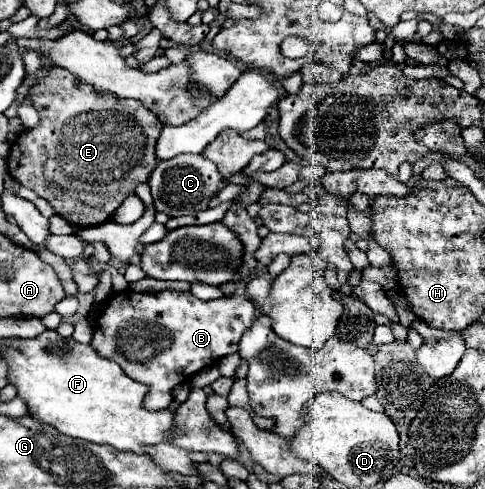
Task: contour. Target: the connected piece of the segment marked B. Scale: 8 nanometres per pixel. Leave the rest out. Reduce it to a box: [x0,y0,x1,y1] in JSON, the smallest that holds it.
[92,292,256,410]

